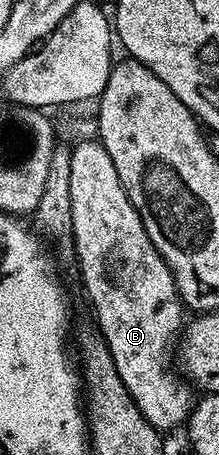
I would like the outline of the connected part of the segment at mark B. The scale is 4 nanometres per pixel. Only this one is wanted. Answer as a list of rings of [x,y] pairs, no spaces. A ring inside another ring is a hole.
[[[80,139],[75,143],[77,145],[71,146],[70,155],[71,239],[74,261],[80,264],[80,281],[96,312],[99,336],[103,337],[114,359],[114,367],[118,367],[118,379],[126,383],[126,391],[134,399],[138,411],[142,411],[157,431],[176,429],[179,425],[181,428],[192,411],[194,389],[178,375],[173,362],[172,365],[168,362],[168,356],[171,353],[173,356],[174,346],[181,336],[186,321],[185,306],[177,294],[172,272],[166,267],[162,255],[158,255],[154,243],[150,243],[150,235],[146,235],[146,227],[142,227],[142,219],[122,187],[122,179],[118,179],[118,171],[114,171],[106,147],[96,139]]]

